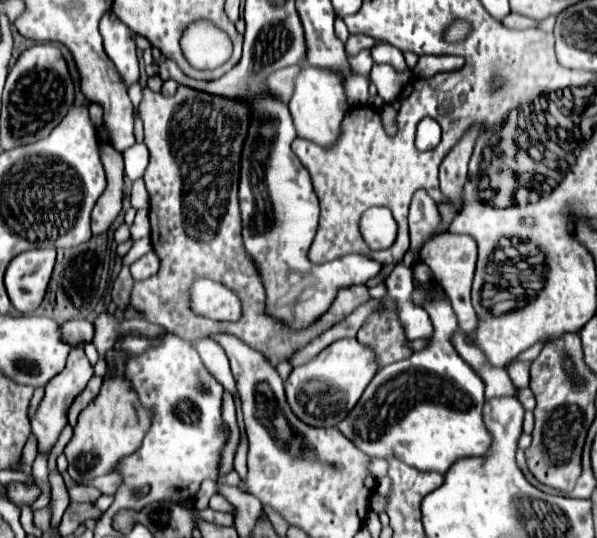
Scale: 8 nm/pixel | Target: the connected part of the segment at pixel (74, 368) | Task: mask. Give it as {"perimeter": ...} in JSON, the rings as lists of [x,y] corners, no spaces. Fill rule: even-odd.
{"perimeter":[[[73,348],[69,352],[67,366],[55,378],[49,380],[49,384],[45,388],[45,396],[43,396],[43,400],[41,400],[35,416],[31,418],[31,428],[33,428],[33,434],[37,438],[37,450],[39,450],[39,454],[51,454],[51,450],[53,450],[59,434],[67,426],[67,410],[69,410],[71,402],[87,386],[87,382],[89,382],[91,376],[93,376],[93,366],[89,364],[85,352],[81,348]]]}

